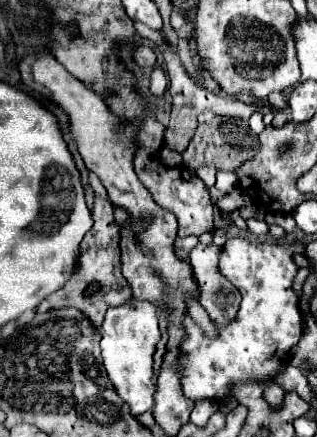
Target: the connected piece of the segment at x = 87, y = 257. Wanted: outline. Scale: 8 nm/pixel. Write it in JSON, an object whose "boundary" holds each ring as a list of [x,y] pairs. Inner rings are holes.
{"boundary":[[[95,199],[93,203],[93,227],[91,231],[83,237],[81,241],[81,253],[79,253],[79,261],[71,273],[71,279],[65,283],[65,287],[61,287],[59,291],[55,291],[51,297],[47,297],[47,301],[51,303],[51,309],[61,309],[65,305],[71,305],[75,309],[79,309],[97,329],[103,323],[103,317],[107,313],[109,307],[113,305],[123,305],[127,303],[127,299],[133,299],[133,291],[127,283],[127,279],[121,277],[121,251],[119,251],[119,229],[113,217],[113,205],[109,199]],[[97,281],[103,285],[103,291],[99,291],[97,295],[91,297],[83,297],[83,289],[91,283]]]}

